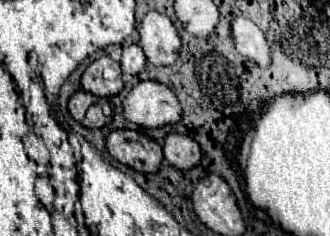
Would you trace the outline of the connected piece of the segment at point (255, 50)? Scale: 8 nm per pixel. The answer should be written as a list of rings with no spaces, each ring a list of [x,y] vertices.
[[[235,17],[231,23],[231,35],[233,35],[235,47],[241,55],[255,61],[261,69],[267,69],[271,65],[269,43],[267,43],[263,31],[251,19]]]

